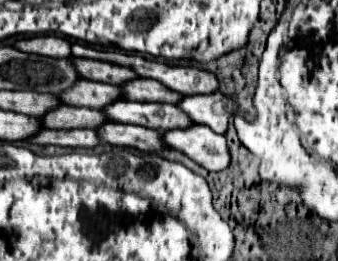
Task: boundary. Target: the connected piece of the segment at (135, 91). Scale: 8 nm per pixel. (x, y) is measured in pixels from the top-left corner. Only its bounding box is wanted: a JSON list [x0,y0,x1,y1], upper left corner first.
[121,78,183,104]

